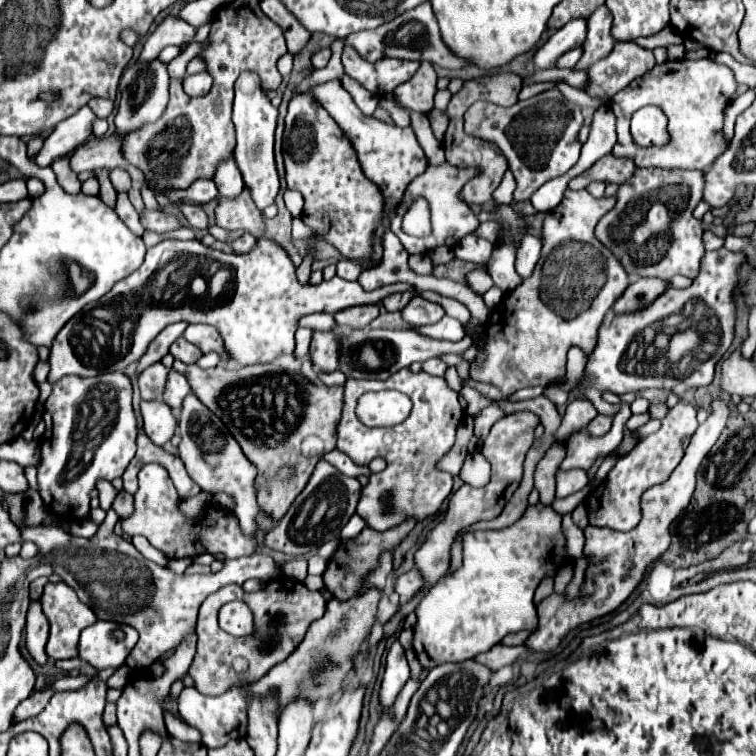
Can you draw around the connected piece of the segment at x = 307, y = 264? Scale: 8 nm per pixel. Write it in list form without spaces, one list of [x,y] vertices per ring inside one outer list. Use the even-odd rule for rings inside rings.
[[[307,255],[303,259],[303,263],[297,267],[297,279],[301,281],[301,284],[303,285],[308,285],[309,284],[309,279],[311,275],[311,267],[312,267],[313,259],[311,258],[310,255]]]

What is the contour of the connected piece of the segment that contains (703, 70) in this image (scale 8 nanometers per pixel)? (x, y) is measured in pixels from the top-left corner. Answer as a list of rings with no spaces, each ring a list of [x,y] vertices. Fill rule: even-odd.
[[[711,57],[705,59],[679,59],[655,65],[645,77],[627,85],[617,93],[609,107],[617,117],[617,143],[613,147],[615,157],[627,157],[637,167],[661,167],[661,169],[709,169],[713,161],[727,149],[727,141],[721,135],[725,107],[737,91],[737,79],[733,71],[725,65],[713,63]],[[659,105],[669,119],[671,143],[665,147],[637,147],[629,133],[631,115],[645,107]]]

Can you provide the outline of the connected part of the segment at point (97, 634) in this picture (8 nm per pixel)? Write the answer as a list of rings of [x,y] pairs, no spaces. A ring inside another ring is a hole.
[[[97,621],[81,631],[79,659],[93,669],[117,669],[137,643],[137,631],[119,623]]]

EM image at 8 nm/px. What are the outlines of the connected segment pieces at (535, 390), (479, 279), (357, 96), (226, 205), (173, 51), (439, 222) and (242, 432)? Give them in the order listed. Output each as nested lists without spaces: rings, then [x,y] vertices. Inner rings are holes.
[[[527,387],[527,389],[521,389],[509,397],[505,397],[505,401],[511,401],[511,403],[517,403],[517,401],[523,401],[523,399],[535,399],[543,393],[543,387]]]
[[[481,269],[471,271],[471,273],[467,275],[467,281],[469,281],[469,287],[471,287],[473,291],[481,293],[481,295],[493,285],[493,279],[489,277],[489,273],[487,273],[487,271],[481,271]]]
[[[343,75],[343,77],[341,77],[341,85],[343,85],[345,91],[349,91],[349,95],[353,97],[355,105],[361,109],[363,115],[369,117],[369,115],[377,109],[379,97],[373,95],[373,93],[369,93],[369,91],[365,91],[365,89],[363,89],[355,79],[351,79],[349,75]]]
[[[243,189],[241,197],[229,201],[229,199],[219,199],[217,207],[217,225],[223,229],[243,229],[255,233],[259,237],[265,229],[263,225],[263,215],[257,213],[257,207],[253,201],[249,201],[249,191]]]
[[[184,43],[183,45],[180,45],[178,47],[168,46],[160,52],[158,59],[164,63],[169,63],[172,59],[183,53],[189,44],[191,43]]]
[[[443,163],[443,165],[429,165],[429,169],[421,175],[421,177],[415,177],[401,203],[397,205],[397,211],[395,211],[395,217],[391,221],[391,231],[399,237],[401,245],[407,249],[409,255],[429,255],[433,249],[445,245],[445,247],[455,247],[457,241],[461,241],[461,237],[465,237],[467,233],[473,233],[477,227],[479,227],[479,219],[475,217],[475,213],[469,209],[469,205],[461,199],[461,189],[463,185],[475,175],[477,171],[475,169],[457,169],[449,163]],[[419,197],[423,197],[427,203],[429,203],[429,209],[431,209],[431,235],[425,235],[425,237],[411,237],[403,231],[401,227],[401,221],[403,221],[403,215],[409,211],[409,207],[413,205],[413,201],[417,201]]]
[[[175,361],[173,369],[187,377],[191,391],[199,397],[199,401],[207,409],[211,409],[237,437],[249,461],[253,461],[259,469],[257,481],[273,481],[281,465],[293,465],[297,469],[293,479],[285,483],[273,481],[269,487],[265,485],[265,489],[261,489],[261,493],[257,495],[261,511],[275,523],[279,523],[281,517],[289,511],[295,497],[305,489],[321,457],[335,449],[345,387],[327,387],[321,383],[313,383],[301,373],[281,369],[273,363],[259,363],[237,369],[225,369],[221,365],[213,369],[201,369],[197,363],[187,365]],[[311,437],[323,443],[323,451],[305,455],[307,451],[303,449],[303,443]]]

